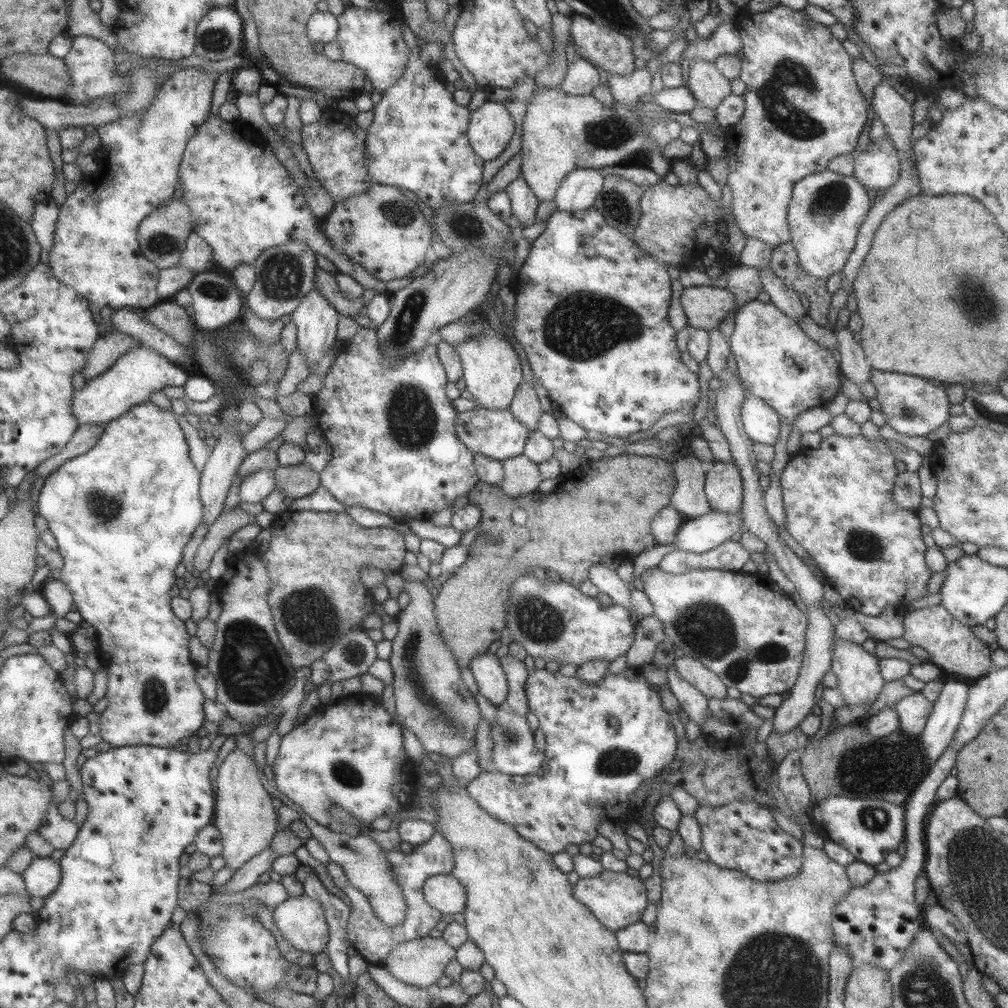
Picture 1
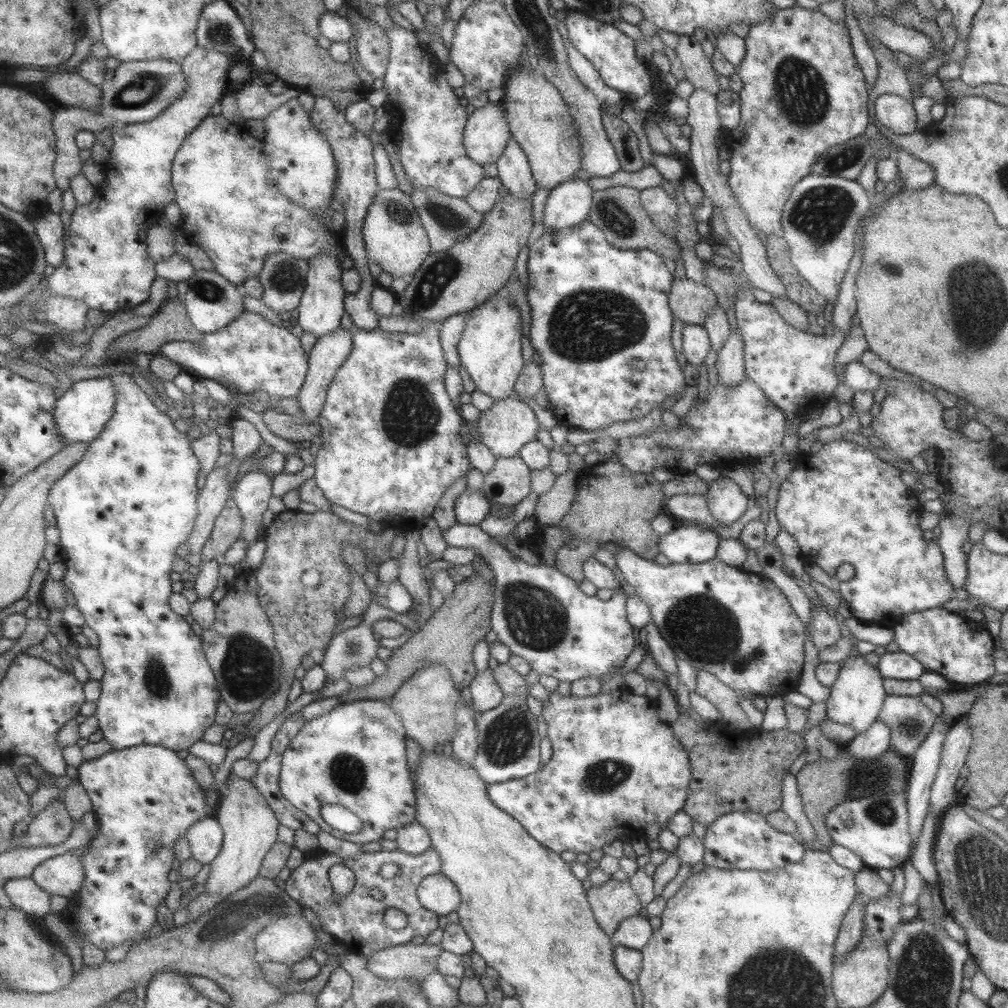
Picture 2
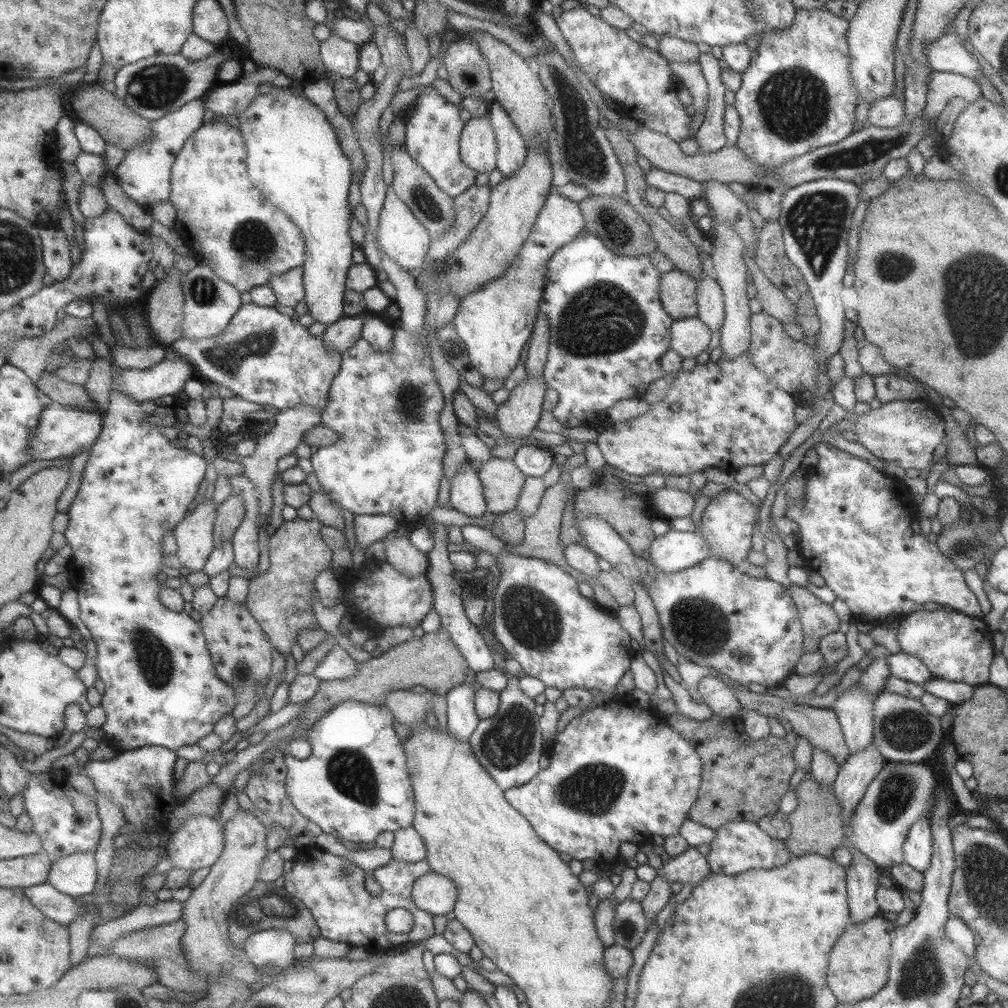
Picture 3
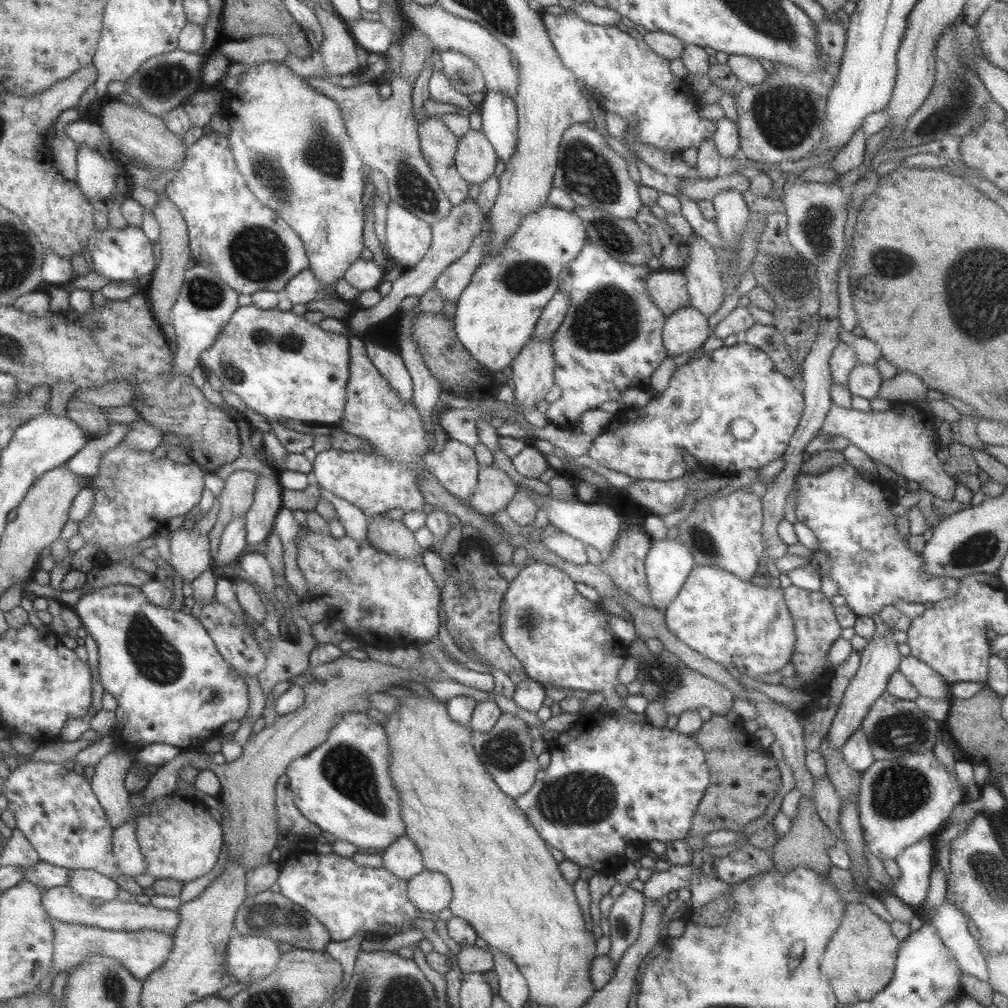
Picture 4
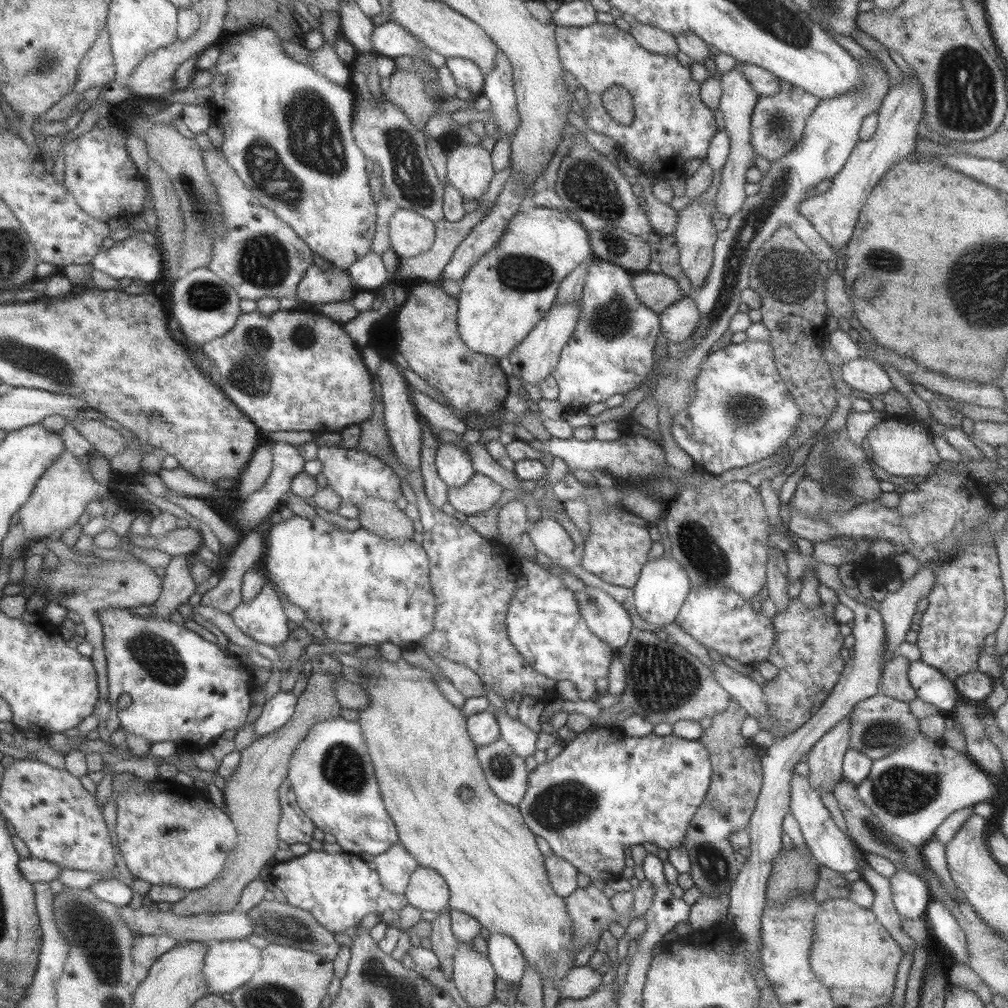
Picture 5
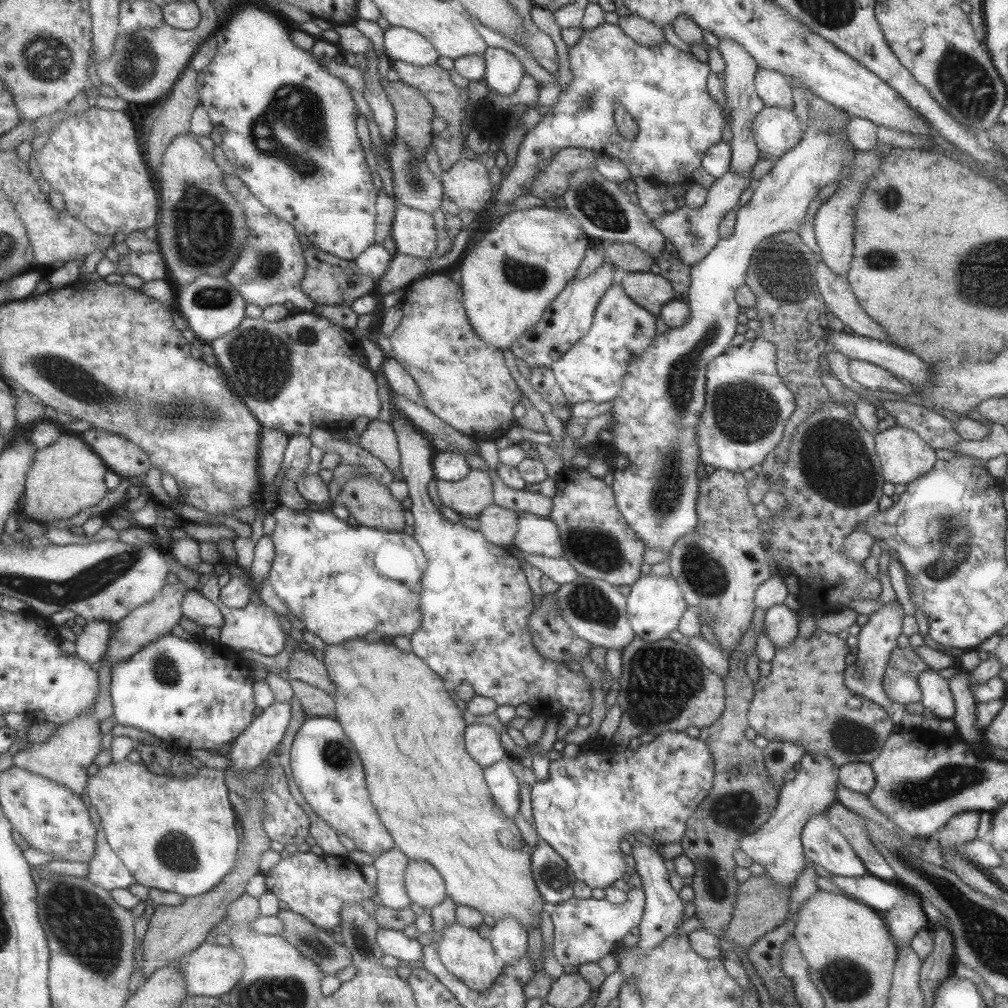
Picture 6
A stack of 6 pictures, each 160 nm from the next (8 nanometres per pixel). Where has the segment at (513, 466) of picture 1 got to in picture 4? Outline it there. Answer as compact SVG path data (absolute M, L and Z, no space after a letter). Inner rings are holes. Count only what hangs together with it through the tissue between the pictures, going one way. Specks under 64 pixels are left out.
M484 463L478 469L476 489L466 500L467 505L484 515L504 510L518 491L516 483L496 465Z

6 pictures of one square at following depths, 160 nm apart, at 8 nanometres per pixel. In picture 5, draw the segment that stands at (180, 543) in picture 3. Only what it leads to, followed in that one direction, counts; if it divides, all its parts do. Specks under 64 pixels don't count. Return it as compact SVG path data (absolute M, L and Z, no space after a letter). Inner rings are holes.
M178 554L172 556L165 567L165 576L157 601L151 606L154 612L151 618L169 620L175 615L179 604L187 603L189 597L195 592L196 585L190 573L189 555Z

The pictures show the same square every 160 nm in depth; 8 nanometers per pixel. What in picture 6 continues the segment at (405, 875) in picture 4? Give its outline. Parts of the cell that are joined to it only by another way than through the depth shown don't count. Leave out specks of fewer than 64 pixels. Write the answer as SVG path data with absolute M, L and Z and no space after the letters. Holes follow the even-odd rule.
M397 846L373 858L372 865L377 871L376 895L381 905L394 909L409 906L403 879L405 864L409 861Z

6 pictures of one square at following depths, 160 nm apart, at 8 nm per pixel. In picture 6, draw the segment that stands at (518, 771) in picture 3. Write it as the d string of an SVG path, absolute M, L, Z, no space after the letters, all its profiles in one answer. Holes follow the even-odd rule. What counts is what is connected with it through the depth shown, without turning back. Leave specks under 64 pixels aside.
M507 758L482 768L489 794L507 818L513 819L520 805L518 783Z

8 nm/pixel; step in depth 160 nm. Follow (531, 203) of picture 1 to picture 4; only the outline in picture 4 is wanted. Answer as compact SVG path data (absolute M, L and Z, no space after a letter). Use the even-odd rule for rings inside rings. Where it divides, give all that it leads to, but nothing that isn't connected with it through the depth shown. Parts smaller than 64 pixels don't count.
M486 92L478 108L481 132L493 148L496 158L507 163L517 147L518 117L514 100L500 92Z

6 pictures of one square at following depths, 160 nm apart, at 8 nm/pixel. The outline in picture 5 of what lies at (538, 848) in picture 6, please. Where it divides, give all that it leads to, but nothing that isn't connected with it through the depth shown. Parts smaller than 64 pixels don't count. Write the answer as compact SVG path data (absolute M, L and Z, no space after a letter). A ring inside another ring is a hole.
M555 854L544 856L545 874L557 896L565 898L578 886L576 885L577 870L570 862Z

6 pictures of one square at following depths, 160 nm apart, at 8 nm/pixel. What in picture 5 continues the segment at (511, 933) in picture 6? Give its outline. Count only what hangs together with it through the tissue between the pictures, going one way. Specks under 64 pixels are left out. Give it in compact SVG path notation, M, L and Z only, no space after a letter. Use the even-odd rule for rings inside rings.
M490 934L486 945L486 957L496 976L503 982L510 982L518 988L526 964L516 942L502 934Z

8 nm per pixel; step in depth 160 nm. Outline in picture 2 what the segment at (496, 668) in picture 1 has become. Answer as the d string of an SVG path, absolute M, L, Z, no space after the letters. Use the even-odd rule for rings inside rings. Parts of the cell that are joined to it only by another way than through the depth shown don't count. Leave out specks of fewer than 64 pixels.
M489 668L485 672L476 672L475 677L470 680L468 687L473 706L481 712L491 710L504 697L499 685L495 682L493 676L491 676Z

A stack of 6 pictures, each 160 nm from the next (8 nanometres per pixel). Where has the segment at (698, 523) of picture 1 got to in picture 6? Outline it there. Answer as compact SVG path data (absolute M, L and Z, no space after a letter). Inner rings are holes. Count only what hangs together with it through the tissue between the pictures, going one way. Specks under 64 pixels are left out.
M655 572L640 575L631 586L626 598L628 622L635 637L645 642L657 642L667 638L669 633L677 629L679 620L685 609L689 608L681 596L677 581L668 575L656 575Z

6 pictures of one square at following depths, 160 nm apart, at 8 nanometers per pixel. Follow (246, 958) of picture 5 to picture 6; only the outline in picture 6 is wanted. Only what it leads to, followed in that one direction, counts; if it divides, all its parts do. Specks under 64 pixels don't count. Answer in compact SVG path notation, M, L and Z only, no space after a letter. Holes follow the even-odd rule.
M203 941L181 961L188 994L195 994L195 996L227 994L233 988L233 984L237 984L237 980L241 978L241 972L244 969L242 964L241 955L229 945L217 945L214 942Z

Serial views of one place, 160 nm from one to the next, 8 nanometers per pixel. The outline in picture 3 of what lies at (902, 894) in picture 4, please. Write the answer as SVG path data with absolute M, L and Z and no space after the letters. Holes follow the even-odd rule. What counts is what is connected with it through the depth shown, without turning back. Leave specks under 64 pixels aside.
M925 817L915 819L907 831L902 844L904 863L915 872L925 872L929 868L932 851L930 824Z

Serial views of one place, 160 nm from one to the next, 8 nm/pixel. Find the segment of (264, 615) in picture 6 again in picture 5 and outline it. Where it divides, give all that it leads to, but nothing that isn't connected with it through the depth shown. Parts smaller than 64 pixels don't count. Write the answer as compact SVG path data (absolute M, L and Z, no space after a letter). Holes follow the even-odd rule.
M265 572L259 594L249 603L239 604L229 616L245 636L257 643L273 646L285 642L290 632L287 629L288 620L279 604L280 598L279 590Z

